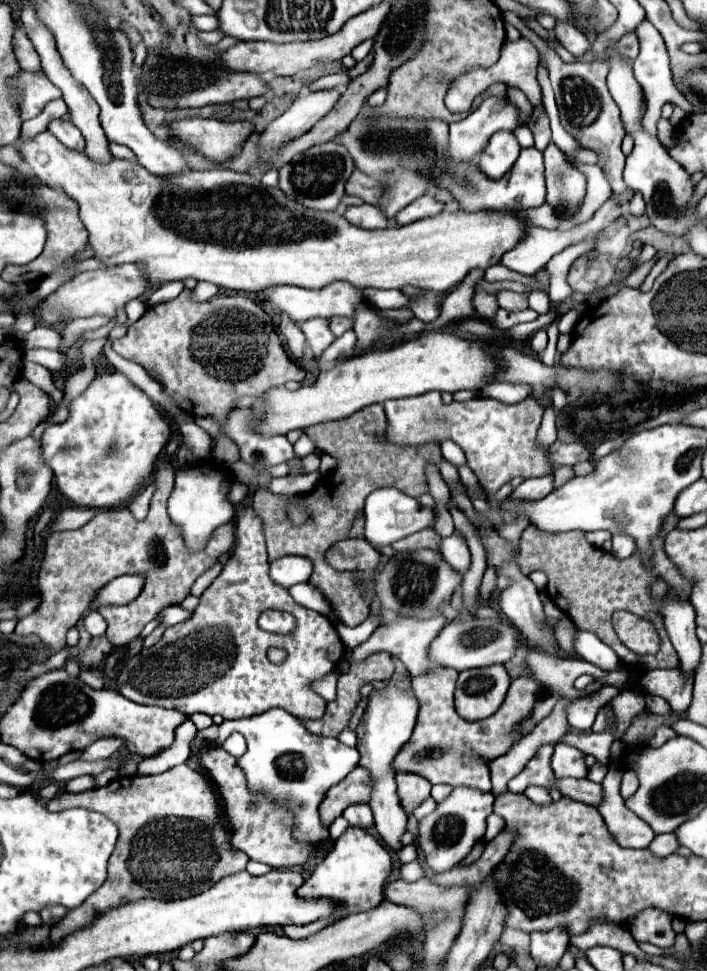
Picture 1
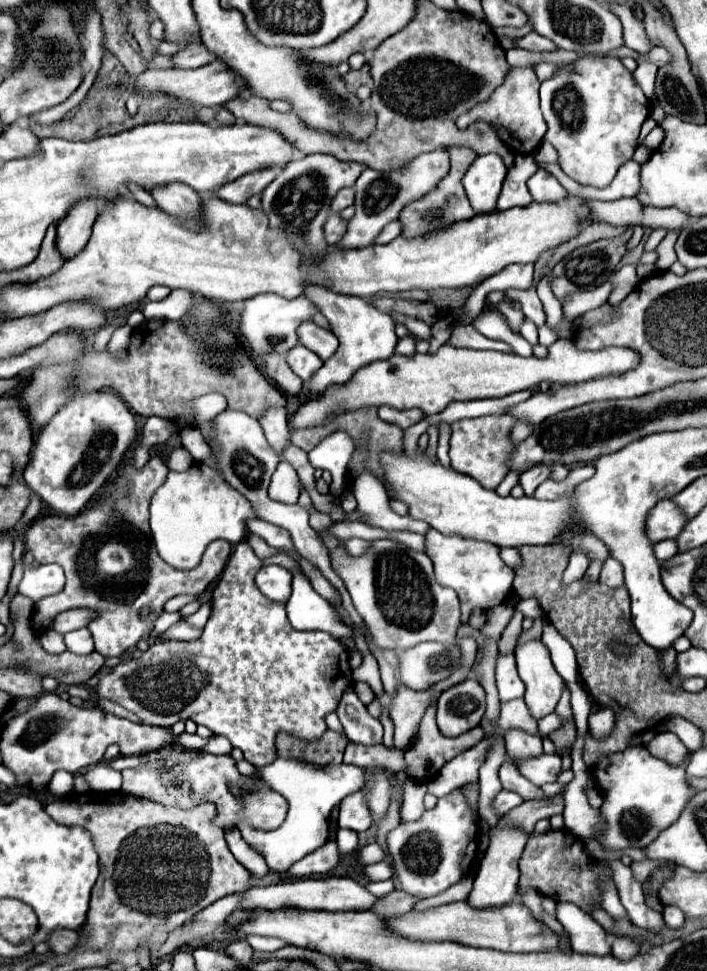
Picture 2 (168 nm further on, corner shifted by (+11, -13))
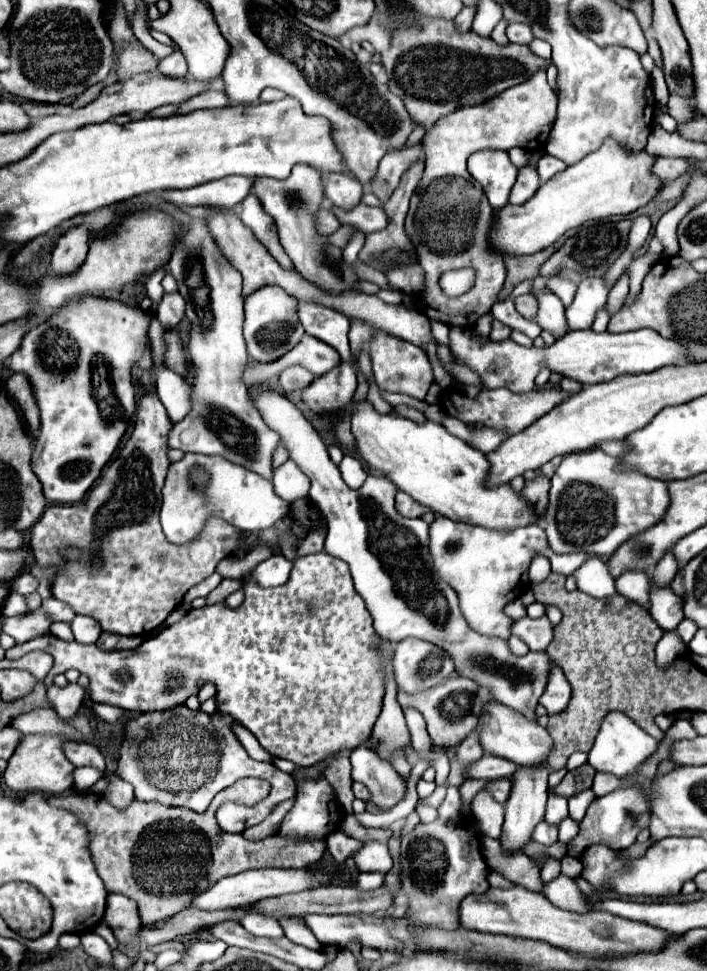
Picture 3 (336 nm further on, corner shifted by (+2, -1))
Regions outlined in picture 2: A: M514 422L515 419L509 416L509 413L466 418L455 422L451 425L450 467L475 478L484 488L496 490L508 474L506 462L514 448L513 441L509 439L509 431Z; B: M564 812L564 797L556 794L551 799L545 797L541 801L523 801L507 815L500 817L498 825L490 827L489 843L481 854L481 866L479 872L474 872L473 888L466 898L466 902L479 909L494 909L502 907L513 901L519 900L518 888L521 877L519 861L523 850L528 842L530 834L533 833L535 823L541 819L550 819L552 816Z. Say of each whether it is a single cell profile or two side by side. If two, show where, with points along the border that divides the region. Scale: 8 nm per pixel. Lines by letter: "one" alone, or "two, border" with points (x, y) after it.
A: one
B: two, border (498, 825), (517, 826), (529, 835)

